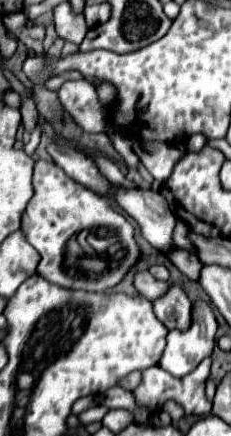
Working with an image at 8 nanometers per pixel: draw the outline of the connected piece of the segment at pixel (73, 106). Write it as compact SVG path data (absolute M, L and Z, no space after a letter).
M68 81L58 91L62 107L88 133L102 133L108 125L108 111L102 111L96 89L88 81Z

